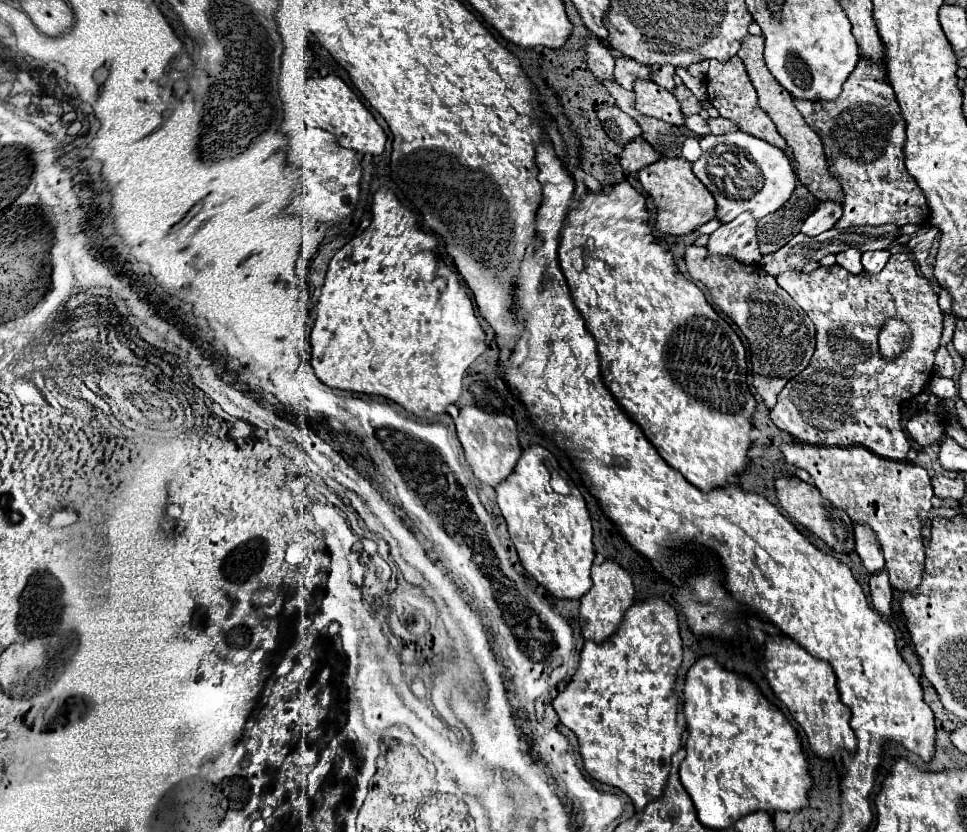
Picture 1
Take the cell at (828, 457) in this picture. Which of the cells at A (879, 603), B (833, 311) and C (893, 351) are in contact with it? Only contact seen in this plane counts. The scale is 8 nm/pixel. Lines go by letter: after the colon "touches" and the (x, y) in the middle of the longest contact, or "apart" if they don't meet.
A: touches (888, 578)
B: touches (852, 445)
C: apart

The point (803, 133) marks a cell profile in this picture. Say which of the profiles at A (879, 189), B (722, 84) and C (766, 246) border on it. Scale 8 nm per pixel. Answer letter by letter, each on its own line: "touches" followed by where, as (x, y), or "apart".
A: touches (822, 148)
B: touches (763, 109)
C: touches (809, 190)

